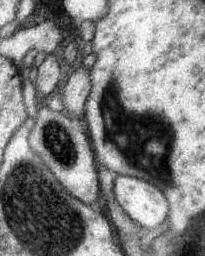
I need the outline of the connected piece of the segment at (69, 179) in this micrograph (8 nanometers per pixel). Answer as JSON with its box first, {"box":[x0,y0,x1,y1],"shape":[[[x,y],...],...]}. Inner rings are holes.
{"box":[28,105,101,206],"shape":[[[40,105],[28,142],[32,150],[46,164],[46,168],[56,176],[72,197],[84,202],[87,206],[95,206],[101,193],[98,166],[86,127],[81,120],[69,118],[64,112],[54,112],[49,107]]]}

